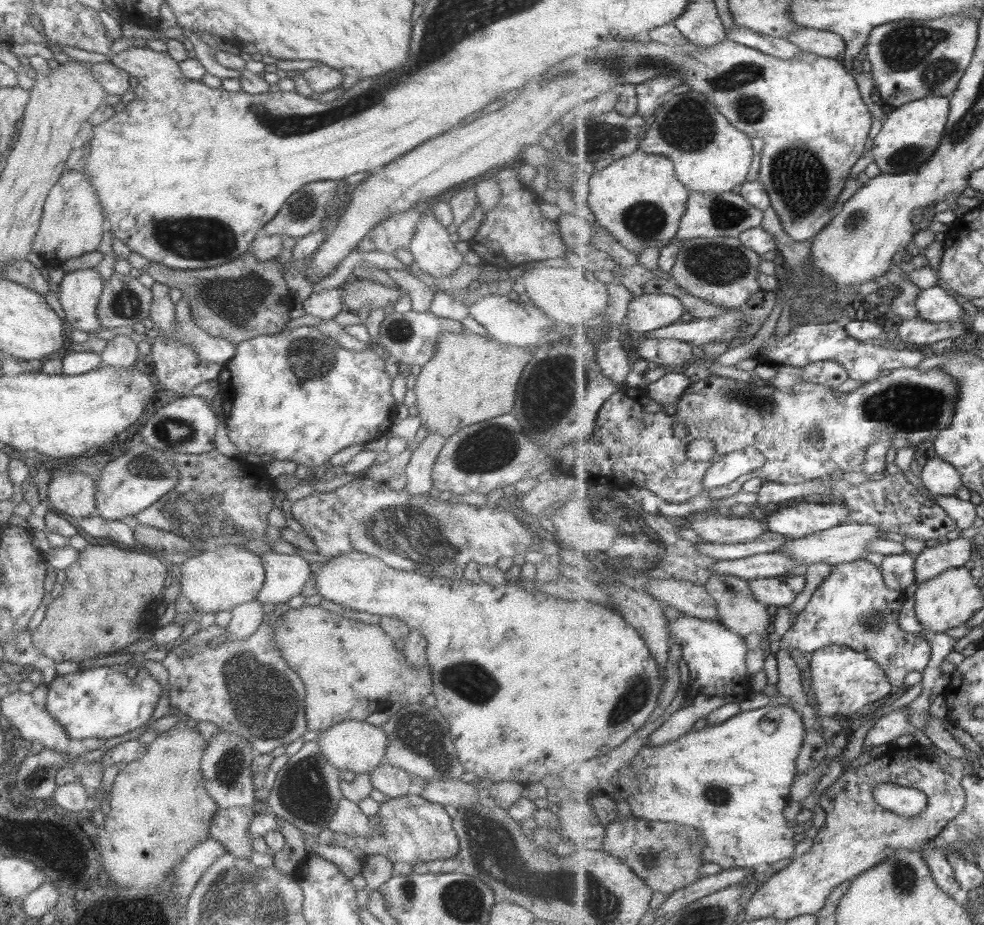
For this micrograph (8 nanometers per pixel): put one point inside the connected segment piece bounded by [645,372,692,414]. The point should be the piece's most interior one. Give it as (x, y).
(667, 390)

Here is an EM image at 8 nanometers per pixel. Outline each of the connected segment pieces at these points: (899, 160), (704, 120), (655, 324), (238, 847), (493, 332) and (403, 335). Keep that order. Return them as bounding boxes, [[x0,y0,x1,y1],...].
[[870,96,951,175],[638,90,755,193],[623,294,689,336],[209,805,254,859],[467,291,555,349],[377,309,464,367]]

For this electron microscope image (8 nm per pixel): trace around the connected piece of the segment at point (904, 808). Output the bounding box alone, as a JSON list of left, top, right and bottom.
[874,782,928,818]

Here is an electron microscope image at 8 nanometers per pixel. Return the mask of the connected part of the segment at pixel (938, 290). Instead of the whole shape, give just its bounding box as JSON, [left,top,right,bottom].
[916,286,967,324]

